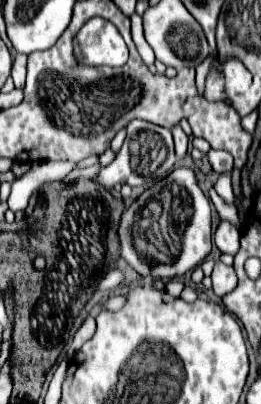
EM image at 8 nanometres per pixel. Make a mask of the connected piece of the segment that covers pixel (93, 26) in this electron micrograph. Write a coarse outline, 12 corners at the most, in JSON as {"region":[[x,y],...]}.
{"region":[[102,17],[82,25],[76,59],[88,67],[120,67],[128,47]]}

